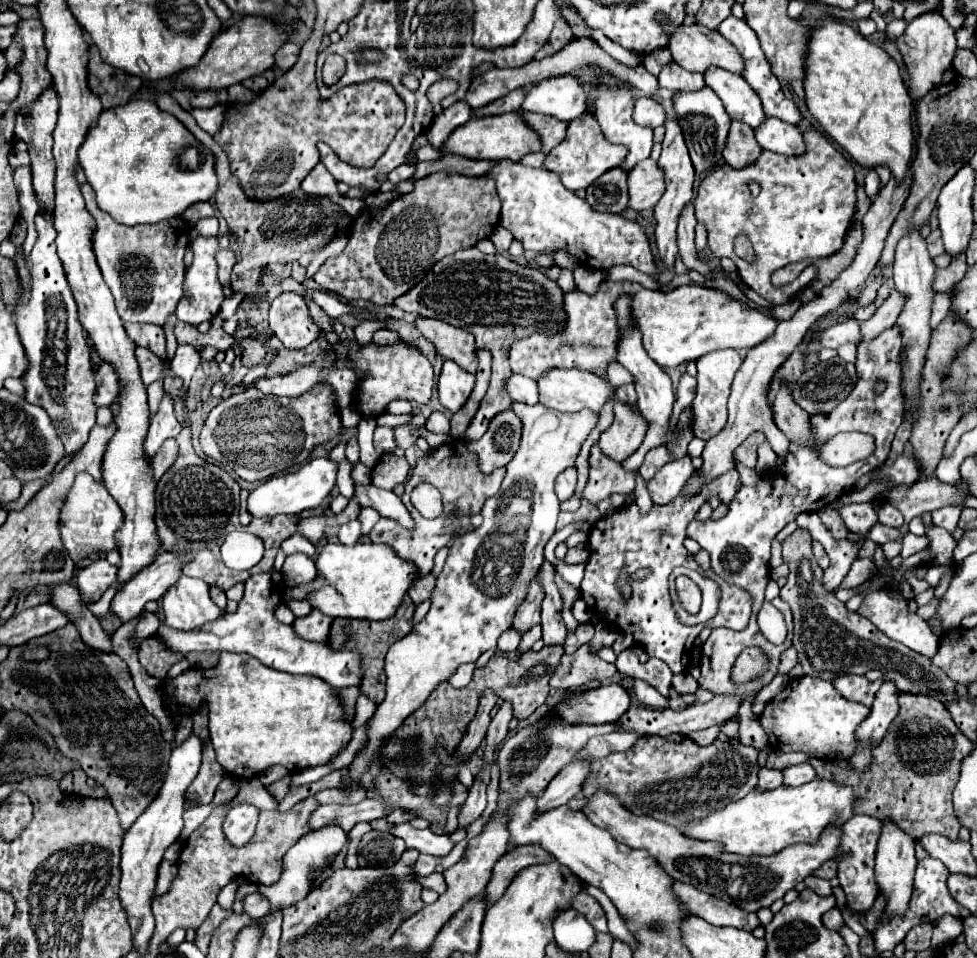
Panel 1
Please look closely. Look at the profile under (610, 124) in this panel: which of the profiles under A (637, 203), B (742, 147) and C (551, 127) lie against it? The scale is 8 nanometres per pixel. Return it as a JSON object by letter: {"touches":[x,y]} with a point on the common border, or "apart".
{"A":{"touches":[637,163]},"B":"apart","C":"apart"}

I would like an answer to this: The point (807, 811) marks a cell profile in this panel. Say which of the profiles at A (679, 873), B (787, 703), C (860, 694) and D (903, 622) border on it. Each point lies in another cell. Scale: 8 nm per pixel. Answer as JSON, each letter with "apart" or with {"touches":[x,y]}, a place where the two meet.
{"A":{"touches":[755,854]},"B":"apart","C":"apart","D":"apart"}

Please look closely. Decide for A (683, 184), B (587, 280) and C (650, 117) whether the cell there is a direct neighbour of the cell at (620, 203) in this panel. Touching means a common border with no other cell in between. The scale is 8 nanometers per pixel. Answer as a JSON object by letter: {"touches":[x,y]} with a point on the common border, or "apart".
{"A":"apart","B":"apart","C":"apart"}

